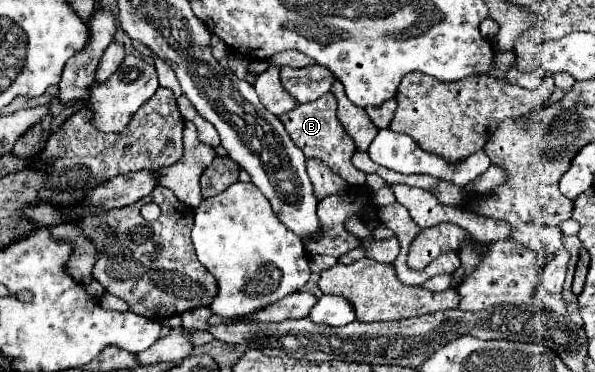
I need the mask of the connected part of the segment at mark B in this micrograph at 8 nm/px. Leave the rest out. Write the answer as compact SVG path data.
M332 92L320 96L314 102L300 104L292 112L282 114L280 120L286 126L286 132L292 138L292 142L304 152L306 158L322 160L332 172L340 174L342 180L346 180L350 186L358 186L358 184L366 182L366 174L360 172L360 170L356 170L352 166L352 162L350 162L356 146L354 146L354 140L350 138L350 134L342 128L340 120L336 118L336 96Z

